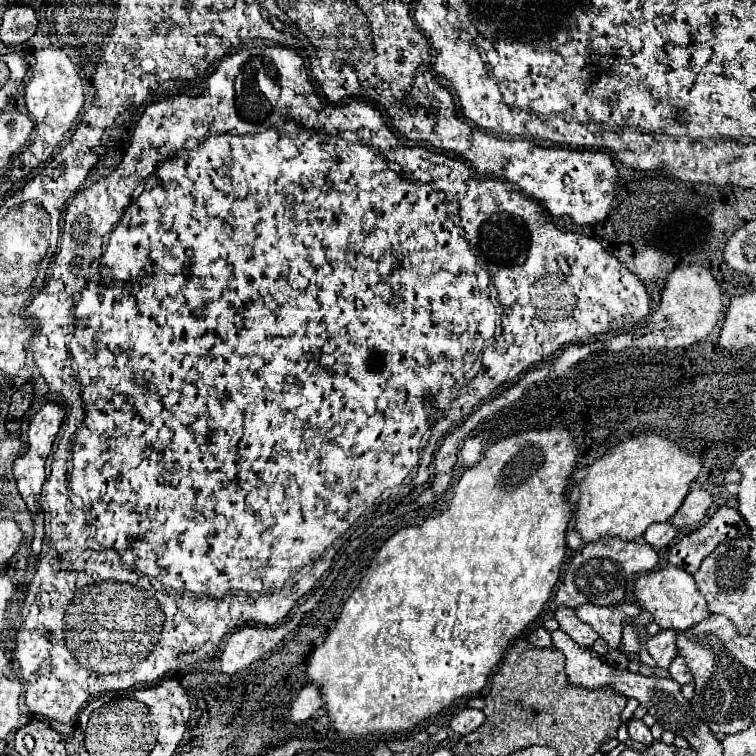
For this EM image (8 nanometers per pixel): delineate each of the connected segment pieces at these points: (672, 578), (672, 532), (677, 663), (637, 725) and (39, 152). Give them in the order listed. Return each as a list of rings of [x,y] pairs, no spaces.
[[[667,566],[663,570],[653,570],[653,572],[645,572],[641,576],[635,578],[635,588],[633,588],[633,598],[639,604],[641,610],[647,610],[653,616],[653,622],[659,628],[671,628],[677,632],[683,632],[687,628],[691,628],[693,624],[703,622],[703,618],[707,620],[707,616],[711,614],[707,610],[705,598],[701,596],[693,576],[677,566]]]
[[[661,522],[661,524],[651,524],[651,528],[647,528],[645,542],[649,542],[655,550],[659,550],[665,548],[675,536],[677,536],[677,528],[669,522]]]
[[[675,656],[675,660],[669,666],[669,674],[679,684],[691,682],[691,670],[687,670],[687,662],[683,662],[683,656]]]
[[[631,718],[631,720],[627,722],[627,732],[629,732],[629,738],[631,738],[631,740],[641,742],[641,744],[645,744],[645,746],[649,746],[651,740],[653,740],[649,726],[647,726],[643,720],[637,720],[637,718]]]
[[[49,46],[45,50],[37,50],[35,52],[35,66],[33,66],[33,76],[29,80],[29,84],[25,84],[25,104],[27,104],[27,112],[31,116],[31,120],[35,122],[33,128],[33,140],[31,144],[13,160],[11,170],[13,168],[37,168],[43,162],[47,162],[59,148],[59,144],[65,140],[65,136],[73,130],[73,126],[77,124],[77,116],[85,104],[85,90],[83,90],[83,82],[81,76],[75,68],[75,64],[69,60],[69,56],[55,48]]]

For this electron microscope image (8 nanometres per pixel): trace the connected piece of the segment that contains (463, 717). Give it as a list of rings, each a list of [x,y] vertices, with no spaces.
[[[465,708],[461,710],[459,714],[455,714],[449,722],[449,728],[457,734],[469,734],[473,730],[477,730],[481,724],[483,724],[485,716],[481,710],[471,710],[471,708]]]

